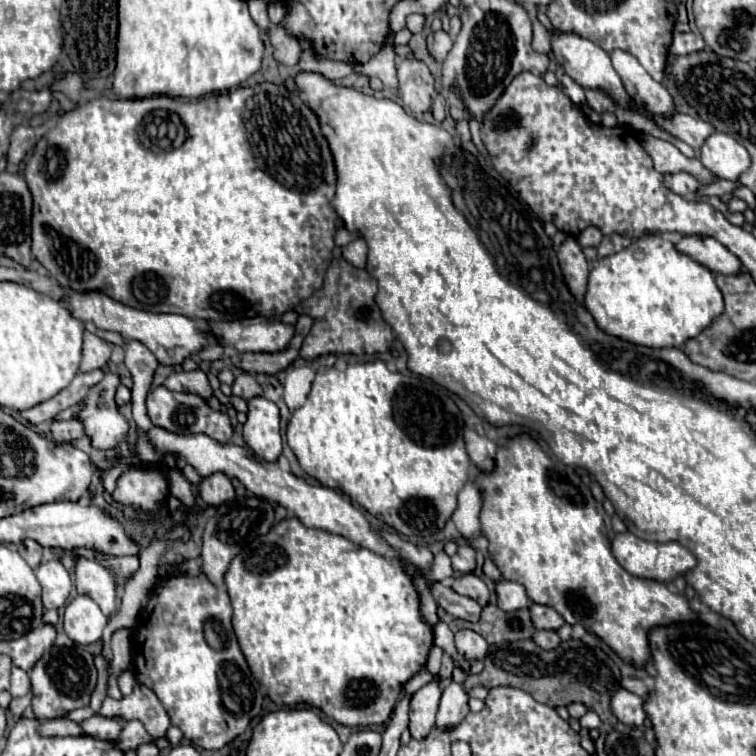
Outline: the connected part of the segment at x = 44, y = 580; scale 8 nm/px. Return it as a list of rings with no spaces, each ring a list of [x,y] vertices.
[[[53,559],[53,561],[41,563],[35,569],[35,577],[43,587],[43,607],[59,609],[67,601],[73,587],[73,581],[67,569],[57,559]]]

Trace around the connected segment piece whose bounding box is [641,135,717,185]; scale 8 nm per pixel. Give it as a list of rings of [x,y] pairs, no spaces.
[[[645,135],[641,143],[645,145],[645,151],[653,157],[655,169],[657,169],[659,173],[663,173],[663,175],[687,171],[687,173],[691,173],[693,177],[697,177],[703,185],[709,185],[709,183],[713,183],[713,181],[717,179],[709,169],[705,169],[705,167],[701,165],[701,161],[699,161],[697,157],[693,157],[693,159],[685,157],[675,145],[667,143],[667,141],[663,141],[663,139],[655,139],[655,137],[651,137],[651,135]]]

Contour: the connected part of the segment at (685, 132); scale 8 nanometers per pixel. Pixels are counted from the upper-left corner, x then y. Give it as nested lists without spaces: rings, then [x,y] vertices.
[[[677,113],[677,117],[673,117],[673,121],[661,121],[661,117],[653,117],[653,119],[663,129],[667,129],[671,135],[675,135],[681,141],[685,141],[687,145],[691,145],[695,151],[699,151],[699,147],[705,143],[705,139],[715,131],[711,123],[707,123],[699,117],[683,115],[683,113]]]

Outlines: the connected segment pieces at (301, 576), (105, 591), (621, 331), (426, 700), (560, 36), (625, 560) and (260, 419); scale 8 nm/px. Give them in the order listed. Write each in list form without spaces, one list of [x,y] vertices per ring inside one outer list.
[[[287,517],[279,523],[275,523],[267,535],[261,535],[253,539],[237,557],[231,561],[227,573],[225,573],[227,591],[233,605],[233,631],[237,635],[239,647],[247,659],[247,665],[261,681],[261,685],[267,687],[267,695],[275,703],[283,705],[297,705],[305,703],[309,707],[321,709],[327,717],[335,719],[341,725],[347,727],[369,727],[369,725],[381,725],[389,721],[393,707],[397,703],[397,697],[403,689],[403,683],[407,683],[415,673],[419,673],[427,663],[427,653],[433,645],[433,629],[425,623],[419,611],[419,593],[411,581],[411,577],[405,573],[403,565],[389,561],[369,549],[361,549],[359,545],[353,545],[345,537],[337,537],[335,533],[325,533],[323,529],[309,529],[297,521],[297,517]]]
[[[75,557],[75,587],[79,595],[89,595],[107,617],[117,611],[115,579],[101,563]]]
[[[649,235],[641,239],[641,249],[645,251],[645,259],[637,261],[633,257],[633,249],[627,247],[619,253],[599,259],[599,265],[591,269],[589,287],[585,295],[585,307],[593,313],[597,325],[605,329],[605,333],[613,333],[635,345],[645,347],[683,347],[687,339],[697,337],[703,329],[707,329],[715,317],[723,313],[723,295],[715,283],[713,273],[701,263],[693,261],[689,255],[675,249],[675,245],[659,235]]]
[[[439,683],[423,685],[413,697],[409,707],[409,733],[413,739],[425,739],[435,727],[435,715],[441,699]]]
[[[553,31],[551,33],[551,53],[553,57],[557,59],[559,65],[563,65],[565,73],[575,79],[581,87],[585,89],[595,89],[595,87],[601,87],[605,91],[609,91],[613,95],[613,99],[621,105],[629,105],[629,95],[625,93],[623,85],[621,85],[621,79],[617,77],[617,71],[613,69],[611,65],[611,59],[609,55],[599,47],[595,45],[593,41],[577,35],[577,33],[565,33],[565,31]]]
[[[617,533],[613,539],[613,555],[619,561],[619,565],[623,569],[627,569],[629,573],[633,573],[635,577],[645,577],[645,579],[655,579],[661,583],[669,583],[673,581],[677,575],[693,569],[697,565],[693,553],[689,553],[689,549],[685,549],[681,543],[677,541],[669,541],[669,543],[655,543],[655,541],[645,541],[635,537],[633,533]]]
[[[253,397],[249,401],[243,439],[257,457],[265,461],[277,461],[277,457],[281,455],[279,423],[279,407],[273,401],[265,397]]]

